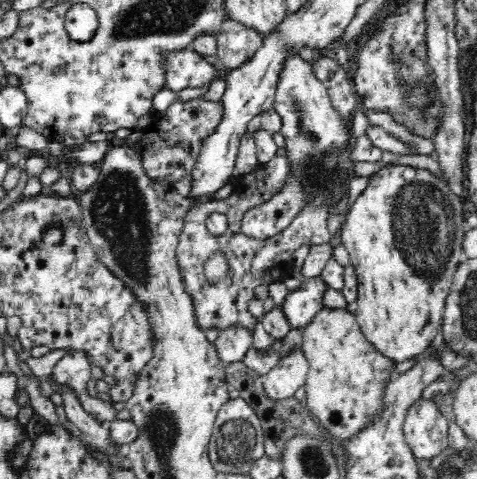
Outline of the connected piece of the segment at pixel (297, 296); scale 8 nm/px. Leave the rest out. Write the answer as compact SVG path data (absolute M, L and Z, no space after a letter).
M322 275L307 278L286 296L281 309L293 329L304 328L322 310L324 293L329 286Z

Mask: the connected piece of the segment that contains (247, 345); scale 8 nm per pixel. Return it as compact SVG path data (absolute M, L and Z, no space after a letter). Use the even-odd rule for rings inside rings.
M234 323L219 332L215 342L220 358L224 362L232 363L243 361L255 342L254 332L240 323Z

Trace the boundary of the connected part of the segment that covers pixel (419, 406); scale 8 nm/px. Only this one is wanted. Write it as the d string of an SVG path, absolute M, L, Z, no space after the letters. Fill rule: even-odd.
M418 398L404 417L403 435L415 457L432 459L448 448L448 420L430 398Z

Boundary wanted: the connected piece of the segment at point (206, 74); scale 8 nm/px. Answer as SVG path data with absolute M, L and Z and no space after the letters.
M190 47L166 51L162 54L160 61L165 88L172 90L174 93L184 90L184 88L202 87L214 80L214 67L212 67L212 64L198 51L194 51Z

